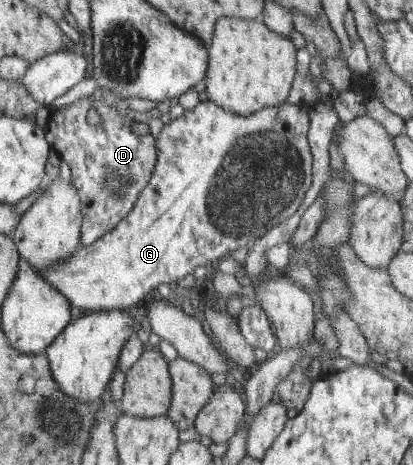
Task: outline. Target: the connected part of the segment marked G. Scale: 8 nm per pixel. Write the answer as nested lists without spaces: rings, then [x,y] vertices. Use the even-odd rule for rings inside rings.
[[[210,101],[199,103],[193,109],[185,111],[185,113],[176,119],[173,119],[163,126],[159,139],[157,140],[157,149],[160,157],[157,167],[149,186],[141,191],[141,198],[137,202],[137,206],[129,214],[129,217],[119,222],[119,225],[109,234],[105,234],[103,238],[89,246],[83,246],[77,254],[67,261],[63,261],[61,265],[55,265],[51,269],[41,269],[41,274],[47,282],[53,284],[57,290],[69,298],[72,307],[79,313],[91,313],[93,311],[109,311],[113,309],[127,309],[131,305],[139,303],[143,297],[159,287],[161,283],[170,284],[171,281],[179,281],[185,276],[191,276],[193,271],[199,266],[209,268],[210,263],[227,256],[237,249],[245,247],[248,243],[253,245],[258,238],[262,238],[270,228],[279,225],[291,218],[301,206],[305,199],[307,191],[311,190],[313,185],[313,161],[314,157],[309,143],[309,131],[311,116],[309,113],[310,105],[305,103],[299,105],[283,104],[278,107],[267,107],[257,114],[249,116],[236,115],[235,113],[226,111],[224,108],[218,107]]]

